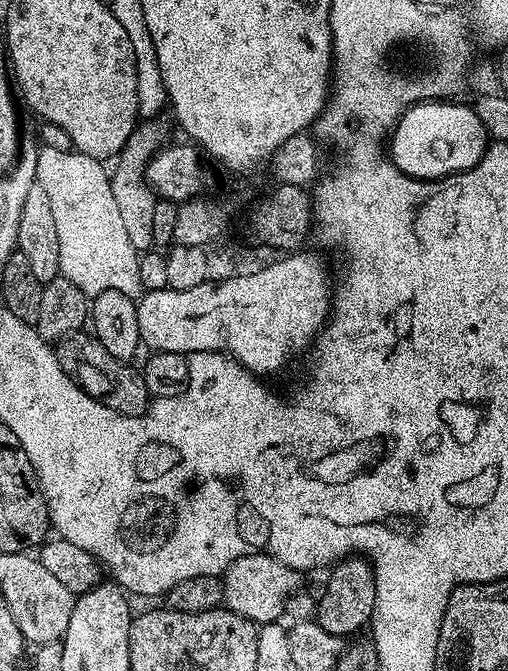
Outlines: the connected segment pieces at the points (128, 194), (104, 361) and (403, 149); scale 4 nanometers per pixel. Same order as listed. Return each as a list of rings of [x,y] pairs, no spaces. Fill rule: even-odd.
[[[146,120],[137,123],[136,129],[130,134],[126,146],[115,161],[116,169],[113,167],[110,172],[114,199],[118,201],[118,210],[122,214],[126,235],[130,237],[130,243],[141,254],[147,253],[147,248],[151,249],[154,245],[154,206],[158,199],[146,179],[146,169],[153,156],[165,147],[169,139],[167,130],[158,121]]]
[[[81,330],[73,335],[64,337],[55,345],[56,356],[60,360],[62,370],[78,385],[90,398],[106,405],[110,410],[127,416],[140,416],[148,409],[150,397],[146,390],[146,382],[139,371],[136,372],[125,361],[114,358],[102,342],[98,342],[95,335]]]
[[[424,100],[409,105],[409,108],[392,128],[388,156],[408,177],[416,180],[439,180],[454,173],[472,169],[482,159],[490,143],[490,137],[476,110],[471,106],[454,104],[451,100]]]

